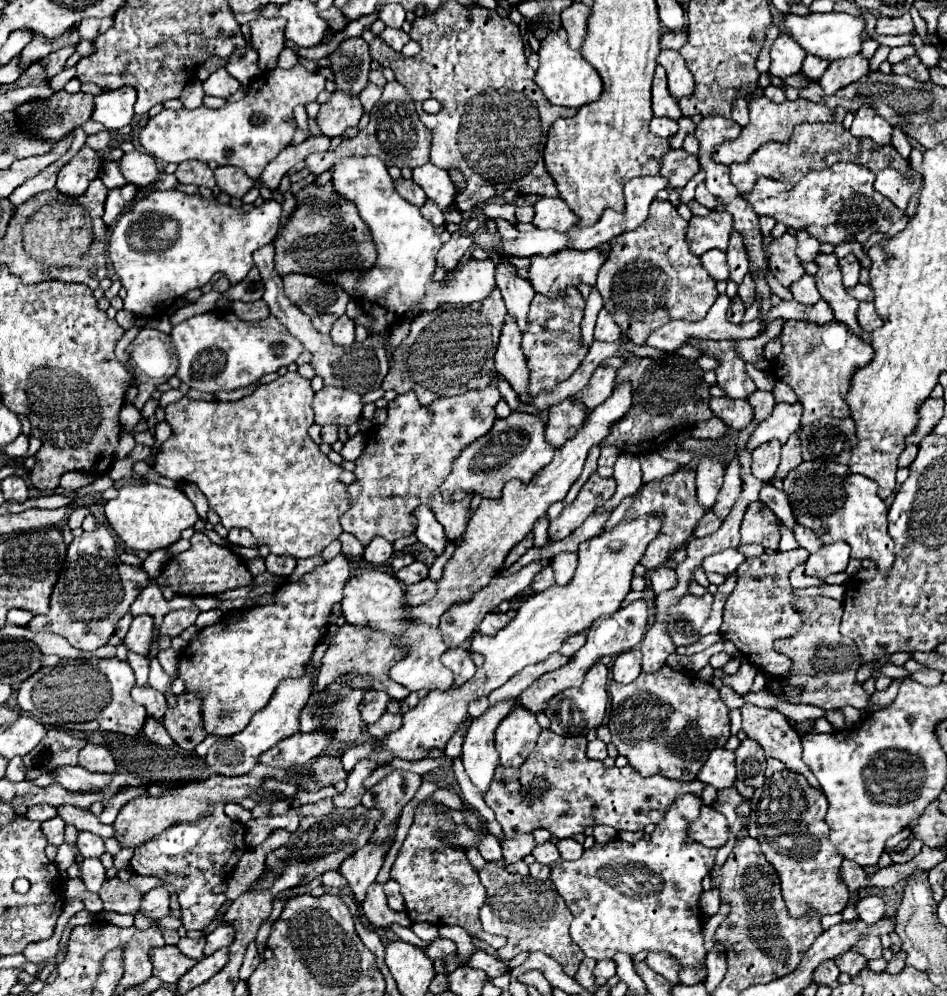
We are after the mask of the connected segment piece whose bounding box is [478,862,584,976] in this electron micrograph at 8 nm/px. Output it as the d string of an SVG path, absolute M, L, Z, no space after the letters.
M488 862L478 874L486 888L486 902L480 910L482 928L490 934L500 934L508 938L508 944L498 950L498 956L510 960L520 952L540 950L560 962L568 976L574 976L584 954L568 934L572 914L564 898L556 892L554 884L550 880L542 882L532 876L510 874L502 864L496 862Z

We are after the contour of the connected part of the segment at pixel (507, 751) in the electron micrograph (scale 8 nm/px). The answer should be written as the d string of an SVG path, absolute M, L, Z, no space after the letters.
M514 708L496 728L496 750L500 754L500 766L514 766L514 768L520 766L534 750L538 734L540 734L540 724L536 722L536 716L526 708Z

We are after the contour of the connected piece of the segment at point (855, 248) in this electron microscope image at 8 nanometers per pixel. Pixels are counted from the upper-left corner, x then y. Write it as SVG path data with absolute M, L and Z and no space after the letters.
M842 242L842 244L838 244L838 246L836 246L834 254L836 254L838 258L844 258L844 256L848 256L848 254L856 254L856 258L860 260L860 264L862 264L864 268L868 268L868 266L870 266L868 256L864 254L864 250L860 248L860 244L858 244L858 242Z

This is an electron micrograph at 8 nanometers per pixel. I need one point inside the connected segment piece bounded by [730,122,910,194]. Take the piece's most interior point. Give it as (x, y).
(812, 146)

